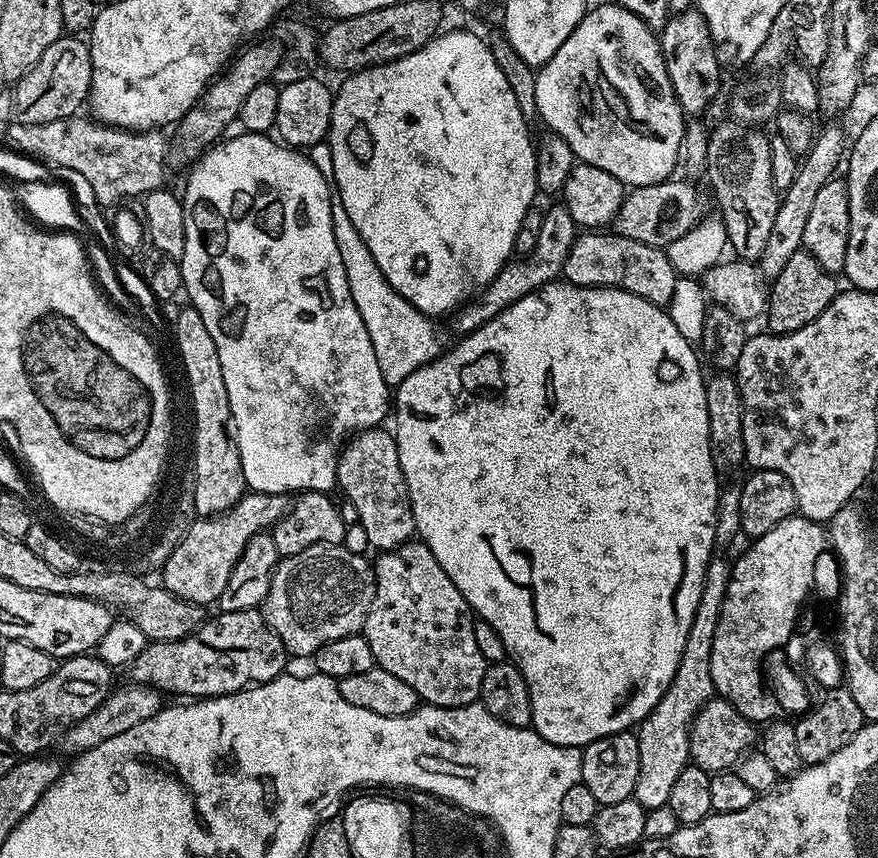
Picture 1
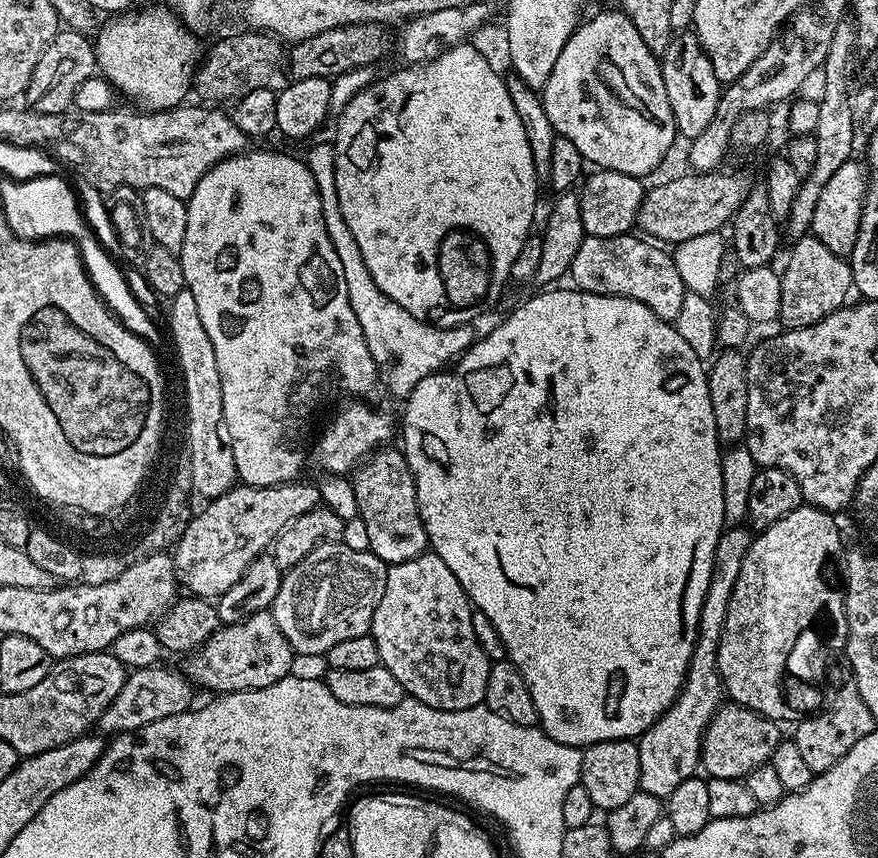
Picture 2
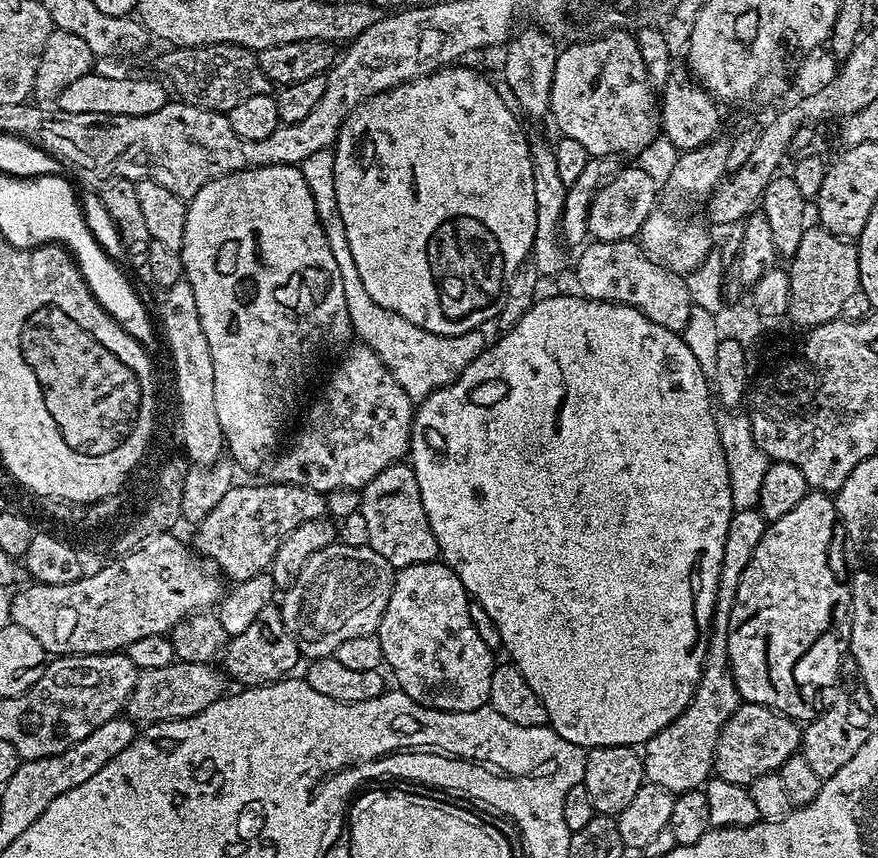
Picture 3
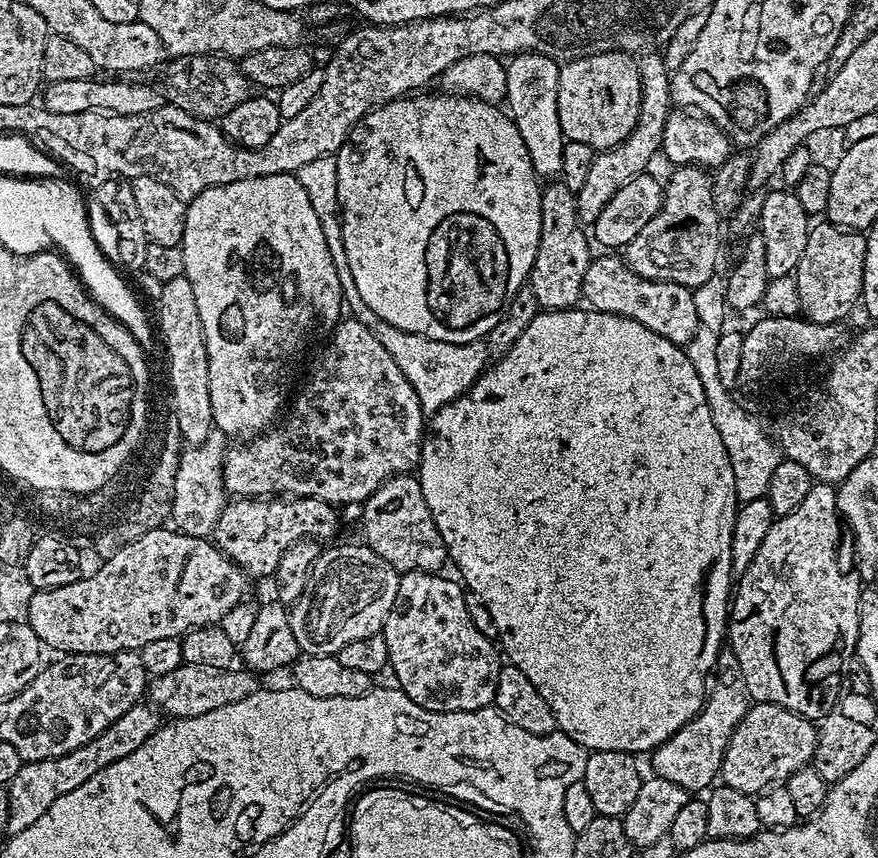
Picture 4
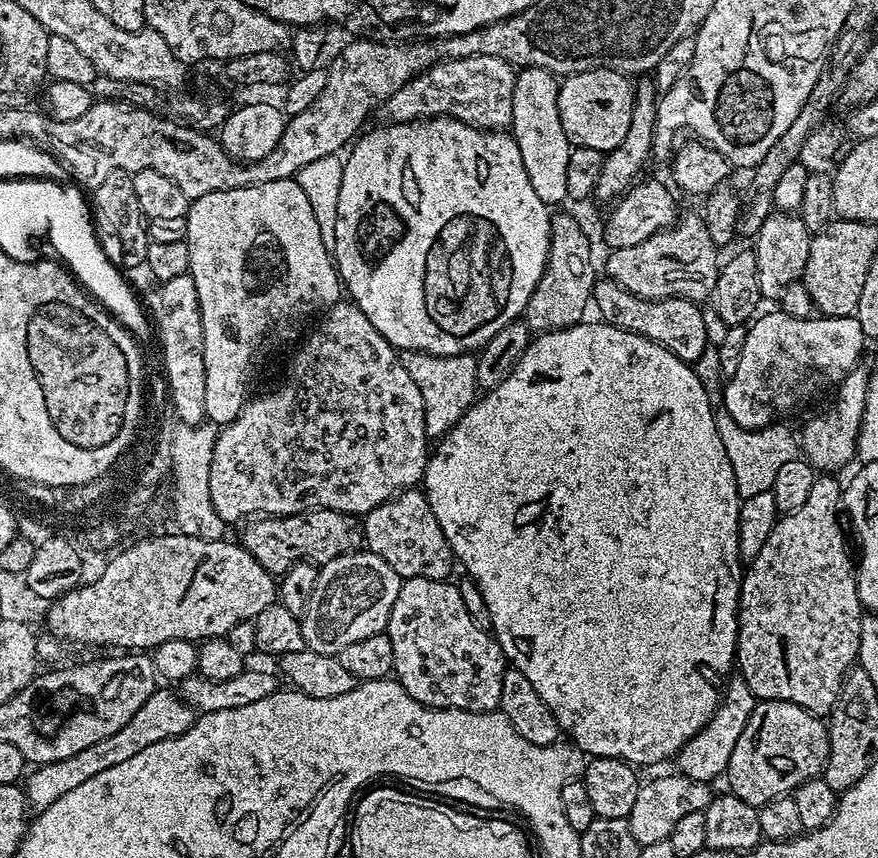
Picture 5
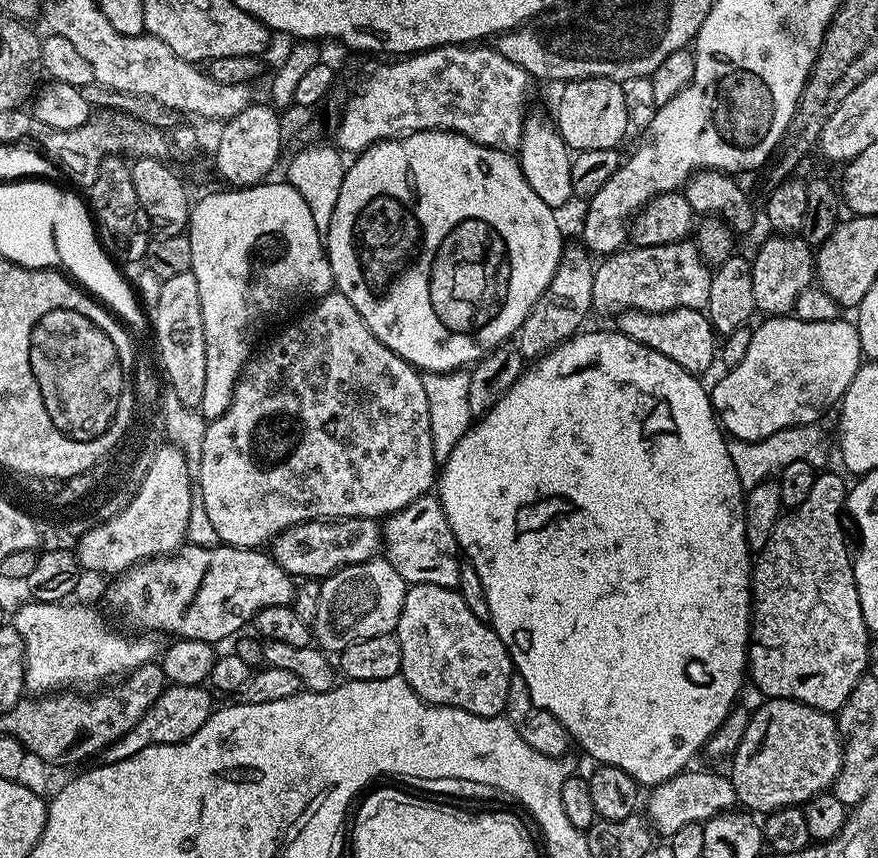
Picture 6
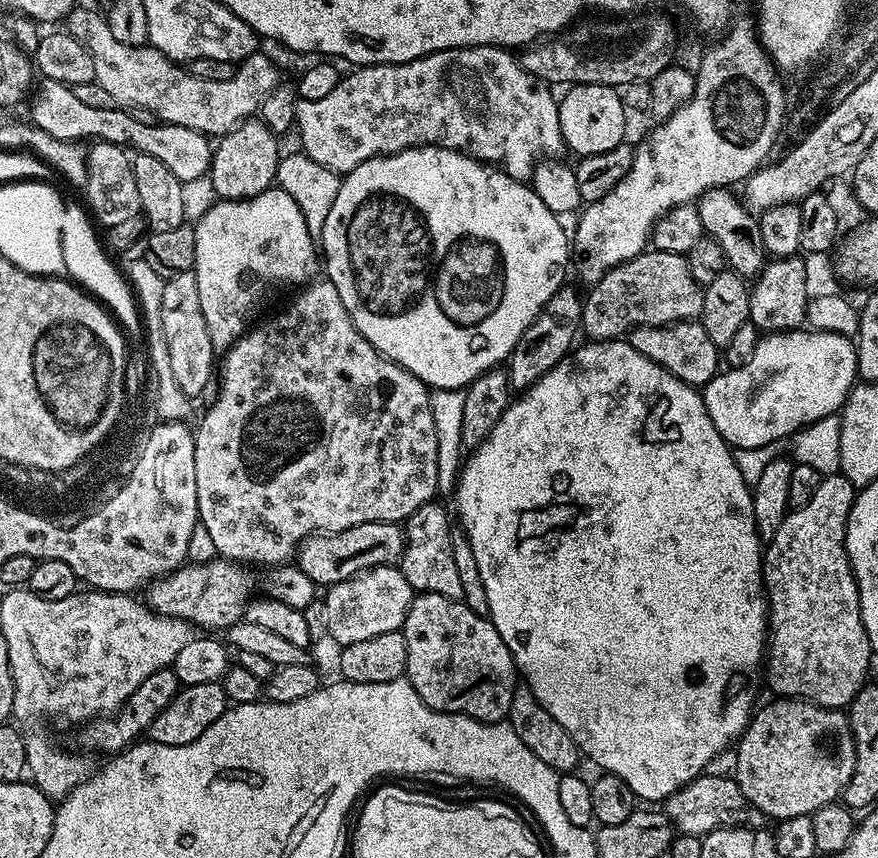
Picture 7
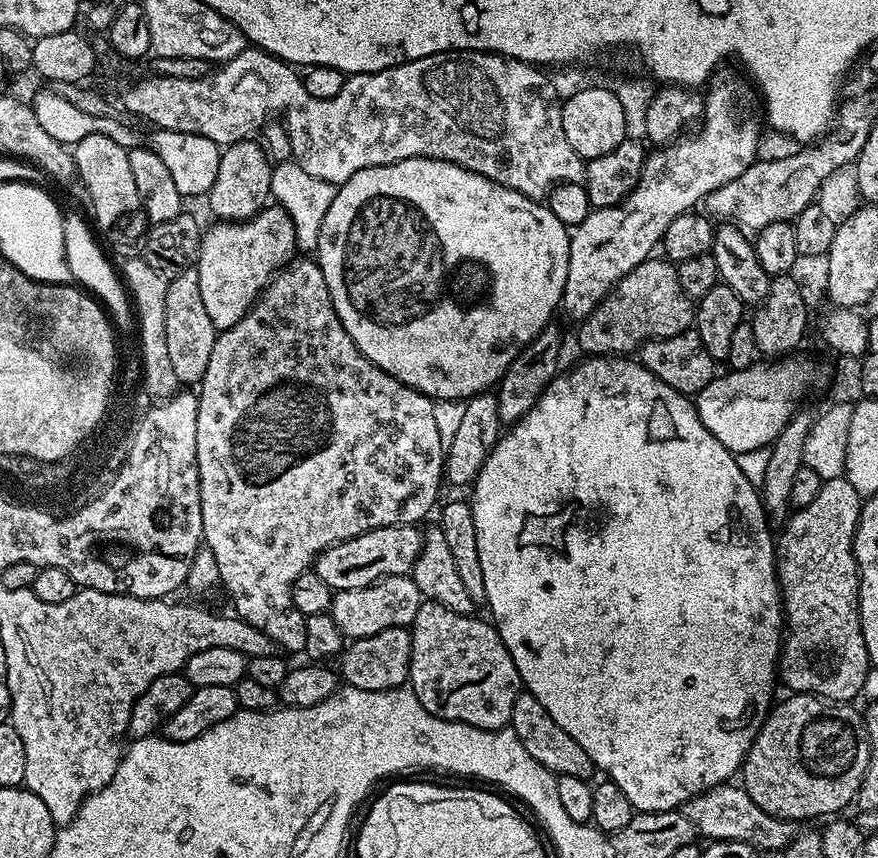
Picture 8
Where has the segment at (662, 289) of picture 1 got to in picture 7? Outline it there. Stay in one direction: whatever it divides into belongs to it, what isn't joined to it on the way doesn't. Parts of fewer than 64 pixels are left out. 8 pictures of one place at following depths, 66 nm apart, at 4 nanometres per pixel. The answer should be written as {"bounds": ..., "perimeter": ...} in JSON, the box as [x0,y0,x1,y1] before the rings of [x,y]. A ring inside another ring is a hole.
{"bounds":[627,319,722,390],"perimeter":[[[699,319],[679,320],[677,324],[663,324],[662,326],[642,326],[631,329],[627,337],[629,344],[638,350],[638,354],[646,354],[650,362],[658,362],[662,370],[674,374],[682,382],[700,390],[716,377],[722,368],[722,352],[710,342],[710,334],[700,325]]]}

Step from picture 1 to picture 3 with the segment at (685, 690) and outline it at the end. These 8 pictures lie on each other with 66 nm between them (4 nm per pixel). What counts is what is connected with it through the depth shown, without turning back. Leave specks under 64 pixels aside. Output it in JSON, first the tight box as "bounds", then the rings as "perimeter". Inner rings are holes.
{"bounds":[642,507,769,794],"perimeter":[[[757,507],[733,511],[730,527],[726,530],[726,546],[722,550],[722,570],[718,578],[718,594],[714,598],[712,633],[708,636],[704,669],[696,684],[696,693],[686,710],[674,718],[674,722],[658,730],[654,738],[642,745],[645,781],[654,786],[662,786],[670,793],[679,794],[700,788],[713,775],[720,731],[730,714],[734,714],[734,710],[738,710],[742,703],[728,661],[730,610],[734,610],[734,597],[738,595],[738,582],[742,582],[742,570],[746,570],[768,526],[769,521],[764,519]]]}

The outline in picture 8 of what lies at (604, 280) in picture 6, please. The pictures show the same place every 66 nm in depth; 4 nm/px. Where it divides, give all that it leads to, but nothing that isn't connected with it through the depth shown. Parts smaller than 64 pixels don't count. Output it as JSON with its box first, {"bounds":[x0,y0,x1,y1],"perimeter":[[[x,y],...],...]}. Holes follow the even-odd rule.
{"bounds":[576,258,696,356],"perimeter":[[[667,258],[643,260],[608,291],[608,296],[579,325],[576,340],[588,356],[632,354],[646,340],[670,338],[693,327],[696,309],[678,282],[676,264]]]}

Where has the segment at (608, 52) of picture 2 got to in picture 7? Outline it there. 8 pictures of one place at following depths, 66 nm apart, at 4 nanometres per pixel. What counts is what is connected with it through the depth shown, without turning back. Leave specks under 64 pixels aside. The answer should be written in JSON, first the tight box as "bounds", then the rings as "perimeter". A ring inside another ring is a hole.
{"bounds":[559,84,625,158],"perimeter":[[[573,84],[565,96],[559,97],[560,133],[567,151],[577,152],[583,158],[614,150],[614,146],[625,143],[624,104],[620,92],[608,84]]]}

